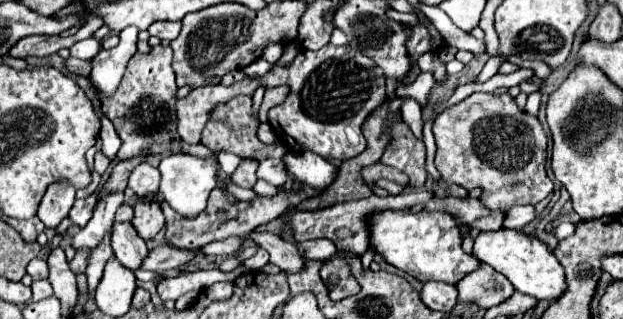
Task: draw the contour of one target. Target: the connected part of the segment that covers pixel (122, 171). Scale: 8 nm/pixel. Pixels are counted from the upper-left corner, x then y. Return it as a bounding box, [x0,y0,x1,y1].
[98,157,144,193]

